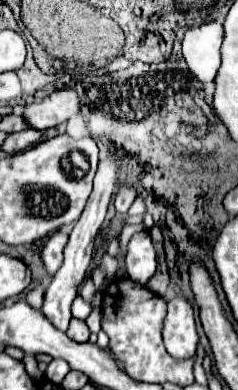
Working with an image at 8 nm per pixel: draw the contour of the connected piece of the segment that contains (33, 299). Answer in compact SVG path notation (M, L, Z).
M37 286L33 292L29 292L27 296L25 296L25 300L27 300L27 304L31 306L31 308L35 308L35 310L39 310L41 306L43 306L43 294L45 294L45 290L43 290L43 286Z

